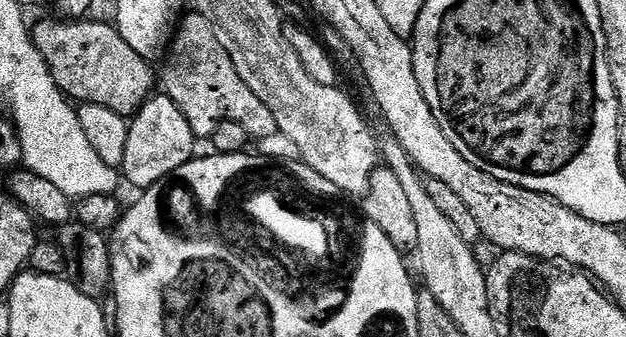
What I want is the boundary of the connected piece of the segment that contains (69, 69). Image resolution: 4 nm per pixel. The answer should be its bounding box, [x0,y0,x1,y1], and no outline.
[33,19,157,119]

